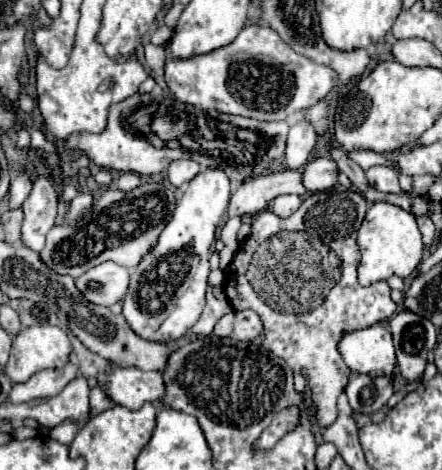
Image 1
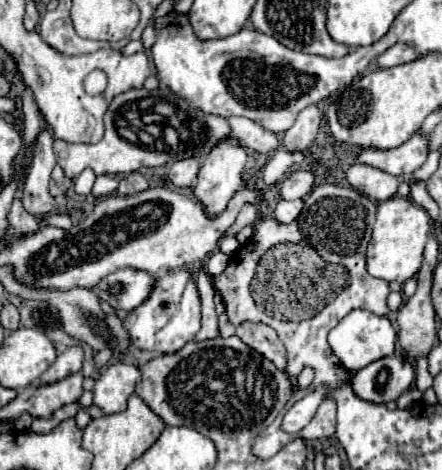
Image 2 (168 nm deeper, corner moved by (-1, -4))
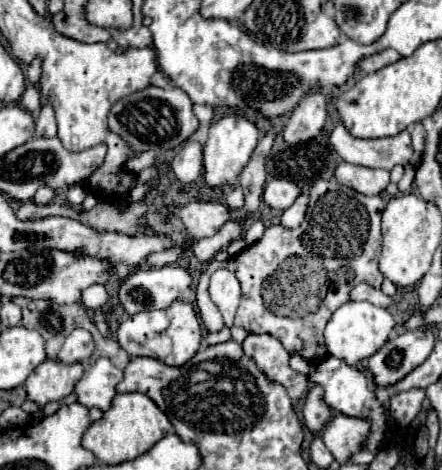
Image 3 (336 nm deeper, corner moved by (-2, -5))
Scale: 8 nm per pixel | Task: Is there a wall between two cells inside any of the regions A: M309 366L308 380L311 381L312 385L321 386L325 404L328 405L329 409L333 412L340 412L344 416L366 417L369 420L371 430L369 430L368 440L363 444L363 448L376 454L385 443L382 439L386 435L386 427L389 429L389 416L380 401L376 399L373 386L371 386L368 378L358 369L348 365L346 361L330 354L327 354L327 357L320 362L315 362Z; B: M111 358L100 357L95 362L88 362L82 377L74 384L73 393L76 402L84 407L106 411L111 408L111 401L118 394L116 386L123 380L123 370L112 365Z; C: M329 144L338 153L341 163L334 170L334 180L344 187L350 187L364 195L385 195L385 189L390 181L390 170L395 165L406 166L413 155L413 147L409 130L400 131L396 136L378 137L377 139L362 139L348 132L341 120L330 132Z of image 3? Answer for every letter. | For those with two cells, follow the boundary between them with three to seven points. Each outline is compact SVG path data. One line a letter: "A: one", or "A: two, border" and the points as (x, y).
A: one
B: one
C: two, border (341, 160), (363, 166), (383, 167), (389, 170)

